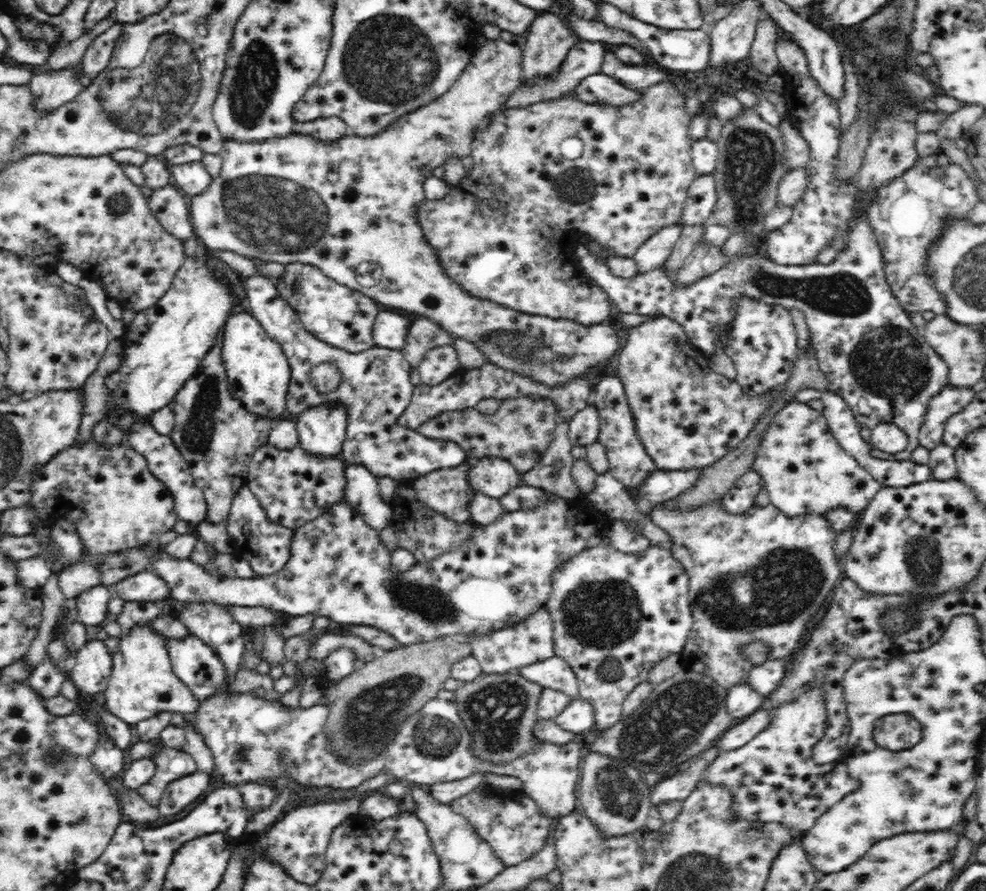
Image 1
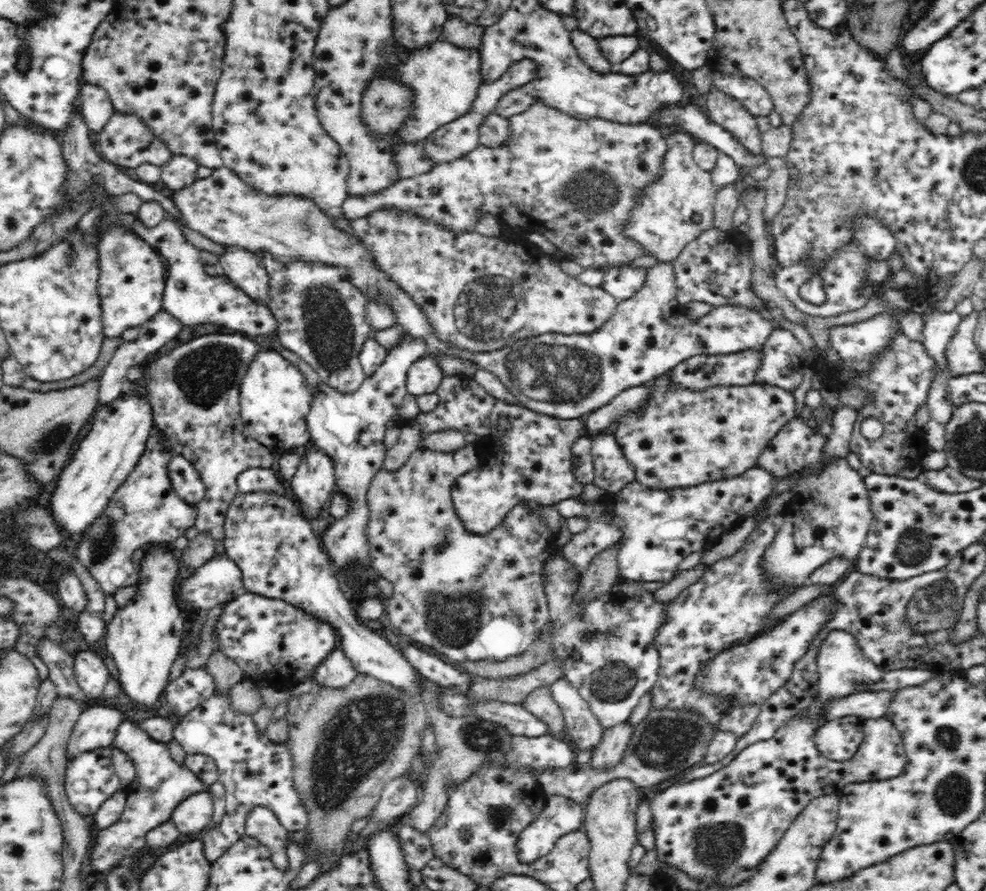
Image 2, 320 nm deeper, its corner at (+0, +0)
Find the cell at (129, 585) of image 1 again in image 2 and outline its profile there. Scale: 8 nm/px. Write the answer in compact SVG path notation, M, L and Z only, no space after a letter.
M224 553L211 558L188 579L180 580L178 585L183 608L194 606L206 611L218 605L226 606L246 592L240 567Z

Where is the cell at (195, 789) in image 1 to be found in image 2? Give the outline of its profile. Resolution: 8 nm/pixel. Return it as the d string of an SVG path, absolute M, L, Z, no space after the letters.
M209 792L194 793L186 797L173 810L171 820L184 835L191 832L202 832L211 828L213 816L213 800Z

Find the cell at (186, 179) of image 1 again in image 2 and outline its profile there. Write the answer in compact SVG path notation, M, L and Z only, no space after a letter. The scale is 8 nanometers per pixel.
M172 154L172 158L160 167L161 181L175 191L196 181L198 163L193 158Z

